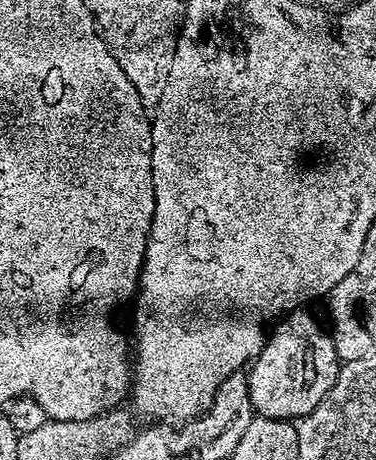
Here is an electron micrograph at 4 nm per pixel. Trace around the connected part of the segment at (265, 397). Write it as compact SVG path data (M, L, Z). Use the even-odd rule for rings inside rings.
M298 309L282 320L275 333L268 336L264 348L254 359L247 373L250 401L254 412L264 419L297 421L314 411L325 399L338 380L341 362L335 353L332 334L307 309Z

